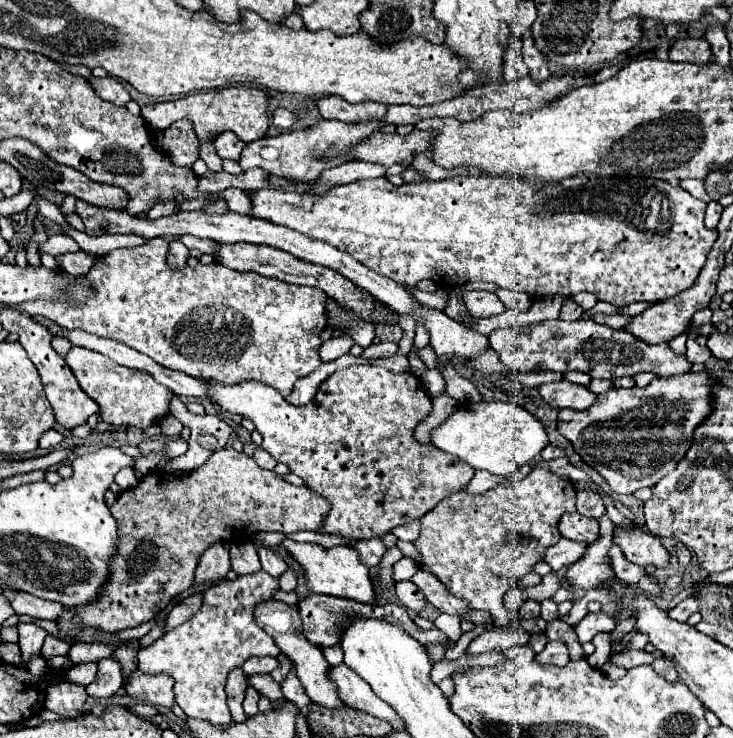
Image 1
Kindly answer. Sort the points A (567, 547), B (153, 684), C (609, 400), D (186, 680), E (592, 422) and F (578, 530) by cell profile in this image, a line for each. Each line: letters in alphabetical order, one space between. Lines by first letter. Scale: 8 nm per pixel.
A
B
C E
D
F

